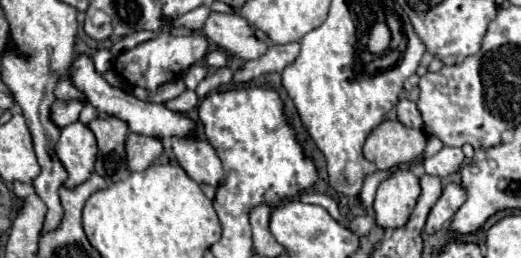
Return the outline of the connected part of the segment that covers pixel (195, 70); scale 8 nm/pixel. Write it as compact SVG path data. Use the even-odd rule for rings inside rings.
M192 65L186 73L184 73L184 83L188 89L196 89L196 85L208 77L208 67L206 65Z

